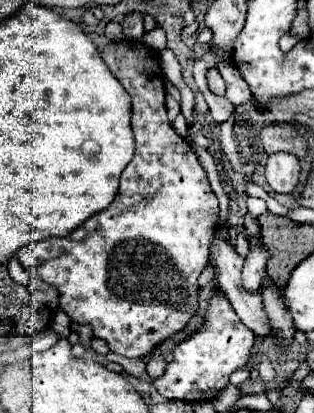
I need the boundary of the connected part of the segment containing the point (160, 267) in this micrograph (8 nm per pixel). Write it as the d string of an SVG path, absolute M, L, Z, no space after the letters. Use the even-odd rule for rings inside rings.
M122 40L106 44L100 54L132 98L132 130L136 138L134 158L120 176L120 190L114 202L96 214L98 224L94 224L94 216L90 216L70 236L28 244L20 248L16 256L30 278L38 276L56 286L60 308L76 324L90 324L94 336L106 340L112 352L126 358L142 358L162 340L180 332L198 310L196 280L210 258L210 238L216 224L218 200L190 142L178 136L168 122L164 104L166 78L160 64L160 52L138 42ZM44 264L48 264L48 270L36 270Z

